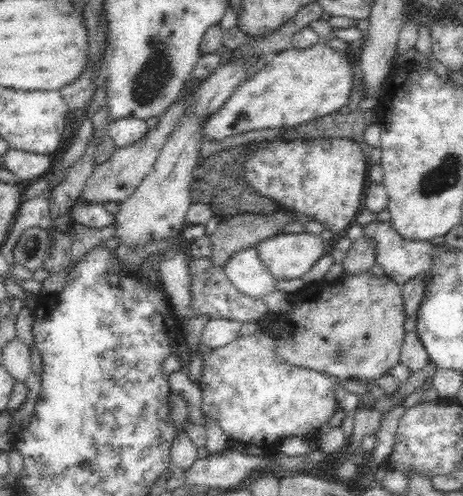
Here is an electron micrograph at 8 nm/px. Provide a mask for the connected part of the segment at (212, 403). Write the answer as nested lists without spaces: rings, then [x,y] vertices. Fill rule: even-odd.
[[[262,332],[242,335],[222,348],[206,352],[203,368],[202,378],[198,382],[202,390],[203,414],[213,418],[227,437],[244,445],[254,444],[267,452],[274,452],[274,446],[288,436],[317,440],[320,426],[331,420],[336,409],[339,409],[332,376],[286,363],[276,355],[274,341]]]

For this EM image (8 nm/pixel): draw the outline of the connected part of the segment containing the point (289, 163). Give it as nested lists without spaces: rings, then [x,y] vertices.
[[[298,138],[298,140],[264,140],[256,142],[254,150],[248,154],[248,158],[242,164],[244,180],[258,194],[271,198],[278,203],[278,208],[295,214],[304,214],[316,220],[337,236],[347,230],[355,222],[360,204],[362,204],[362,192],[365,191],[366,170],[368,162],[366,155],[360,149],[360,142],[347,138]]]

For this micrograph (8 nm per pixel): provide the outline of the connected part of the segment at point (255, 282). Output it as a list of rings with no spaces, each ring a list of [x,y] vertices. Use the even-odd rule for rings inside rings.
[[[258,247],[236,251],[223,268],[230,282],[244,295],[261,299],[276,290],[276,278],[262,263]]]

